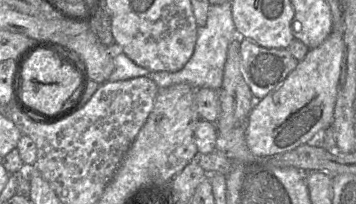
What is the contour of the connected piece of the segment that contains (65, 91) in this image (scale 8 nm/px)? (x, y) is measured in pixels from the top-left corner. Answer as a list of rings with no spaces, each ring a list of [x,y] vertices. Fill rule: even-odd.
[[[45,49],[34,52],[22,69],[21,98],[24,103],[45,114],[59,111],[80,82],[79,73],[67,64],[60,62],[54,54]]]

